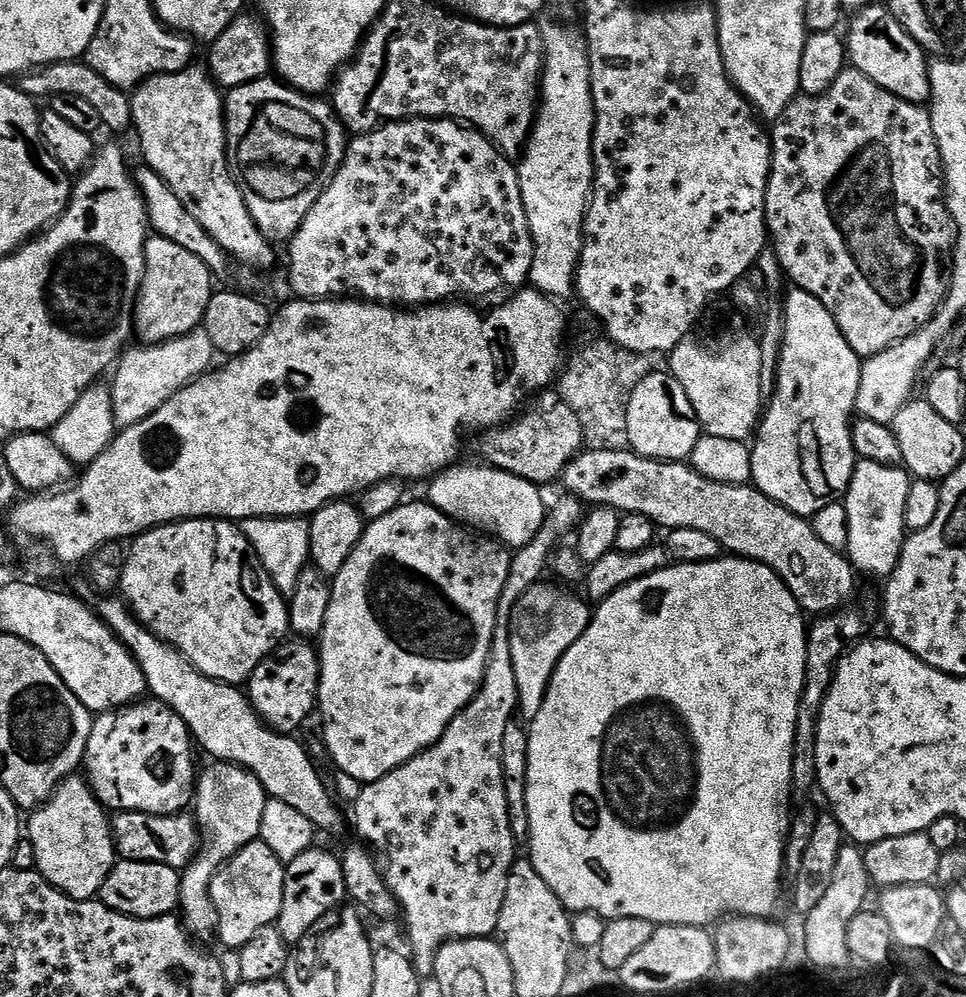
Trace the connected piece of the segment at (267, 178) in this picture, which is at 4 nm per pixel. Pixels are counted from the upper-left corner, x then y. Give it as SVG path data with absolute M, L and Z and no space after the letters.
M265 78L231 89L224 96L224 133L228 139L228 166L232 169L235 182L240 188L240 193L244 196L246 206L250 210L258 230L269 242L277 242L276 240L284 240L283 242L291 241L294 233L302 226L306 214L310 214L314 202L318 202L318 198L326 190L326 186L334 178L334 174L344 162L344 149L346 147L344 136L346 137L346 129L341 124L340 117L336 115L331 103L327 99L313 98L311 95L297 92L296 89L288 87L287 84L279 79Z

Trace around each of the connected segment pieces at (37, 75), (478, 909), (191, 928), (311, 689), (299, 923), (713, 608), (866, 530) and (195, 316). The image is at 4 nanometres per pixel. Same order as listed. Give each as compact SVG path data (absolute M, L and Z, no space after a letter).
M83 59L67 60L57 64L47 64L44 68L33 68L32 71L24 73L19 77L18 87L21 92L33 98L51 98L58 94L78 94L78 98L86 98L94 110L98 110L98 118L105 129L112 132L133 131L132 122L132 98L125 89L116 88L98 70L94 70Z
M565 495L563 499L547 509L544 525L538 530L537 536L524 548L515 549L510 574L506 578L506 586L502 586L498 602L498 618L494 638L490 642L486 670L475 698L452 719L440 741L380 780L363 785L354 801L356 832L361 836L357 837L377 853L384 852L384 880L400 903L404 932L408 935L409 946L412 947L410 959L416 967L417 974L422 978L433 975L436 952L443 944L450 940L478 940L491 937L496 932L498 918L502 914L506 882L518 856L518 842L512 837L510 830L506 786L500 761L502 738L506 738L506 726L513 723L517 715L519 702L508 627L515 603L522 598L526 590L541 583L543 576L540 575L546 572L546 565L554 549L563 541L560 539L568 531L569 535L585 515L585 505L576 497Z
M209 763L209 768L199 773L194 793L194 815L200 825L200 835L206 838L192 863L183 869L180 878L180 906L184 912L182 923L197 941L216 936L218 916L210 898L210 882L214 874L230 857L242 851L251 840L257 839L262 830L262 814L270 799L268 791L258 782L253 772L236 764Z
M292 638L281 643L280 647L268 656L250 674L246 681L246 695L252 708L261 720L275 732L295 733L295 728L304 724L308 715L318 708L320 694L320 653L311 643L300 638Z
M313 846L298 858L287 861L284 877L286 886L282 894L282 910L278 927L282 938L289 946L296 943L323 918L327 912L332 912L340 903L345 903L348 891L342 878L340 856L331 856L328 852L319 852L319 847Z
M721 558L711 560L705 564L673 563L660 572L650 574L641 580L630 582L622 586L610 598L599 601L591 613L591 620L587 630L572 646L566 650L564 657L557 664L553 672L549 688L546 690L545 700L538 716L530 721L528 728L528 781L526 782L526 810L530 818L530 830L526 847L529 848L530 859L534 870L542 874L542 882L558 894L569 913L593 912L596 916L604 916L605 921L618 918L646 918L654 925L685 924L702 928L715 925L729 916L763 916L773 915L772 911L780 904L780 879L785 879L784 871L784 844L788 841L788 825L790 811L788 804L792 800L792 759L794 758L794 730L798 722L798 706L804 689L806 678L806 658L808 657L808 630L809 625L804 624L805 613L798 606L794 594L778 577L774 570L764 564L743 558Z
M869 460L857 463L842 500L846 506L846 518L850 522L846 555L857 573L887 578L898 566L906 539L906 494L910 494L911 485L909 473L903 467L891 468Z
M153 235L144 243L144 277L139 292L135 293L134 304L134 336L141 345L164 344L187 332L195 332L203 325L206 306L214 291L214 277L199 258L194 258L190 250L182 250L182 246L170 242L166 238Z

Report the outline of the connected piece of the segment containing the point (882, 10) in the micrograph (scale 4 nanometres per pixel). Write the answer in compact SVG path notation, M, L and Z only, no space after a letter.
M880 2L859 9L846 35L846 56L851 67L858 69L870 82L878 82L882 90L894 94L911 104L927 105L932 99L929 57L924 48L894 18L894 14Z

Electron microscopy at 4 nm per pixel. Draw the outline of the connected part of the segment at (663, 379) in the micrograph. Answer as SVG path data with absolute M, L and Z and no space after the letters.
M653 370L630 394L626 414L630 448L651 460L684 462L700 441L702 429L694 414L694 406L690 406L690 398L686 398L686 390L682 390L682 382L673 378L671 371L663 371Z

